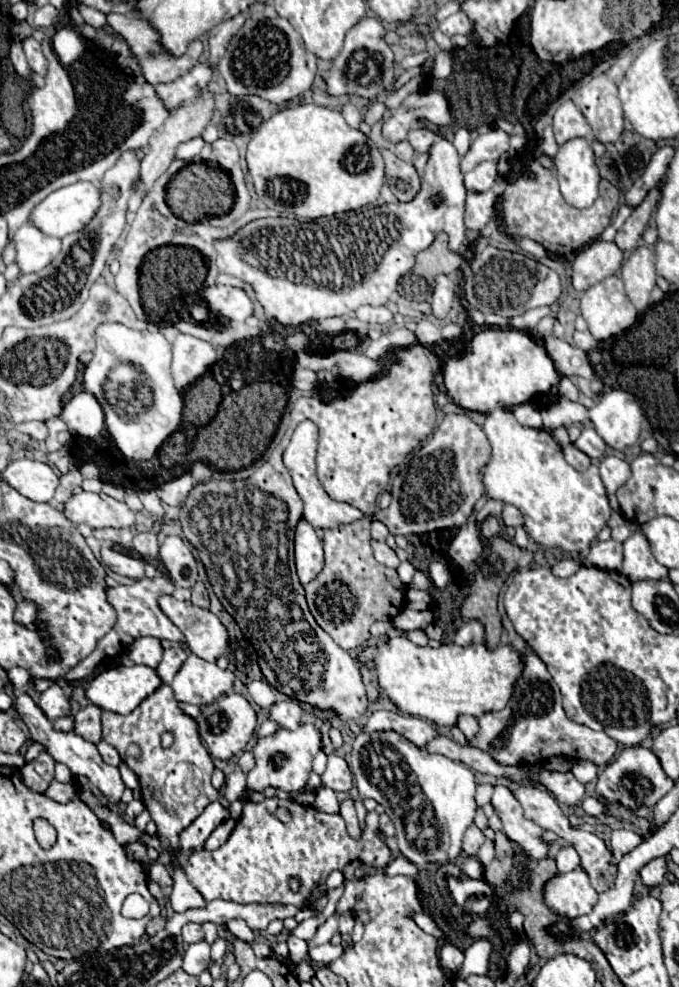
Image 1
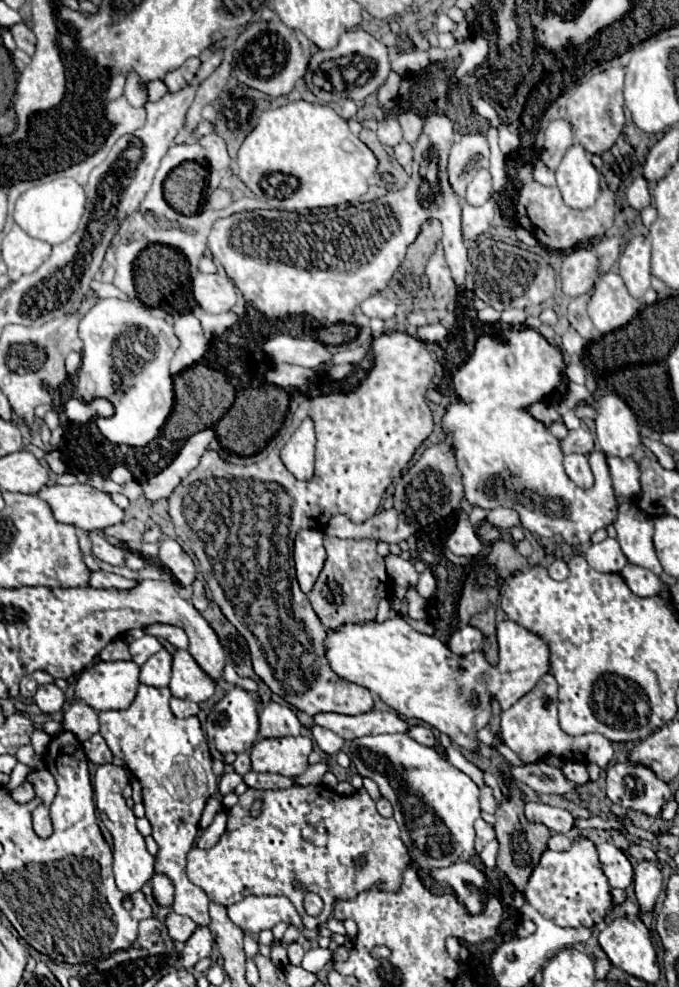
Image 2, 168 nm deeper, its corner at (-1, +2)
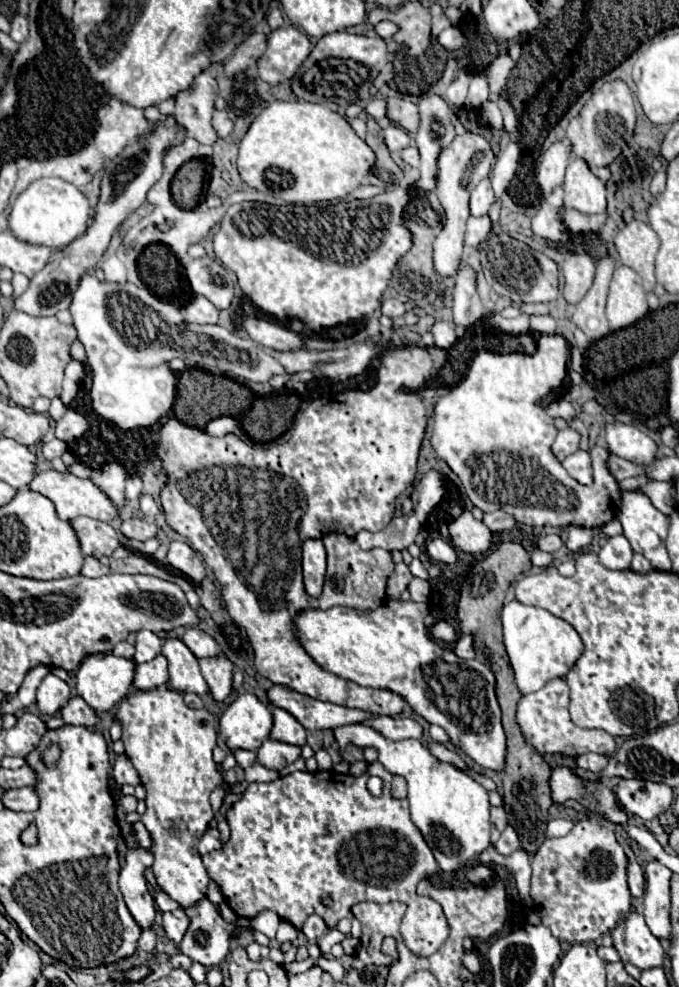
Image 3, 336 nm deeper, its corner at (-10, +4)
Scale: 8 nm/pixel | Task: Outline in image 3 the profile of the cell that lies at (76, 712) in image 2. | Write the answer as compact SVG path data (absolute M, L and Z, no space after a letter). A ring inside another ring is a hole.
M73 697L69 703L61 709L61 717L67 725L83 725L83 727L95 727L99 723L97 713L81 699Z

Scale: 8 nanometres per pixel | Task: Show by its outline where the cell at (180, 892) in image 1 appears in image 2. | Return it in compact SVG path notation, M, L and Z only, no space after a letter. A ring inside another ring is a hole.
M140 685L136 699L124 711L100 713L100 735L116 757L124 757L126 767L142 785L146 819L152 825L152 837L158 843L154 871L166 875L174 885L174 911L190 917L194 923L208 925L208 895L186 877L186 855L194 845L198 821L210 795L218 789L212 773L212 759L198 717L178 719L170 711L170 689Z

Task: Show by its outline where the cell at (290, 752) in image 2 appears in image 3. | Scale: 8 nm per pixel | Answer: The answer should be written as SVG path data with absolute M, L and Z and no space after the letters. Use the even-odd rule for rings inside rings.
M267 739L259 749L257 749L257 761L267 767L281 771L283 767L291 765L301 757L301 747L299 745L287 745L275 739Z

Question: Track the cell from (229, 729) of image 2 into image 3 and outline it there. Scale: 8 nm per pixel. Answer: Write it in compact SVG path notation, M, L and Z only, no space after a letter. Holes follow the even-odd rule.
M239 693L219 719L219 735L231 751L259 749L269 737L271 727L271 711L253 693Z

